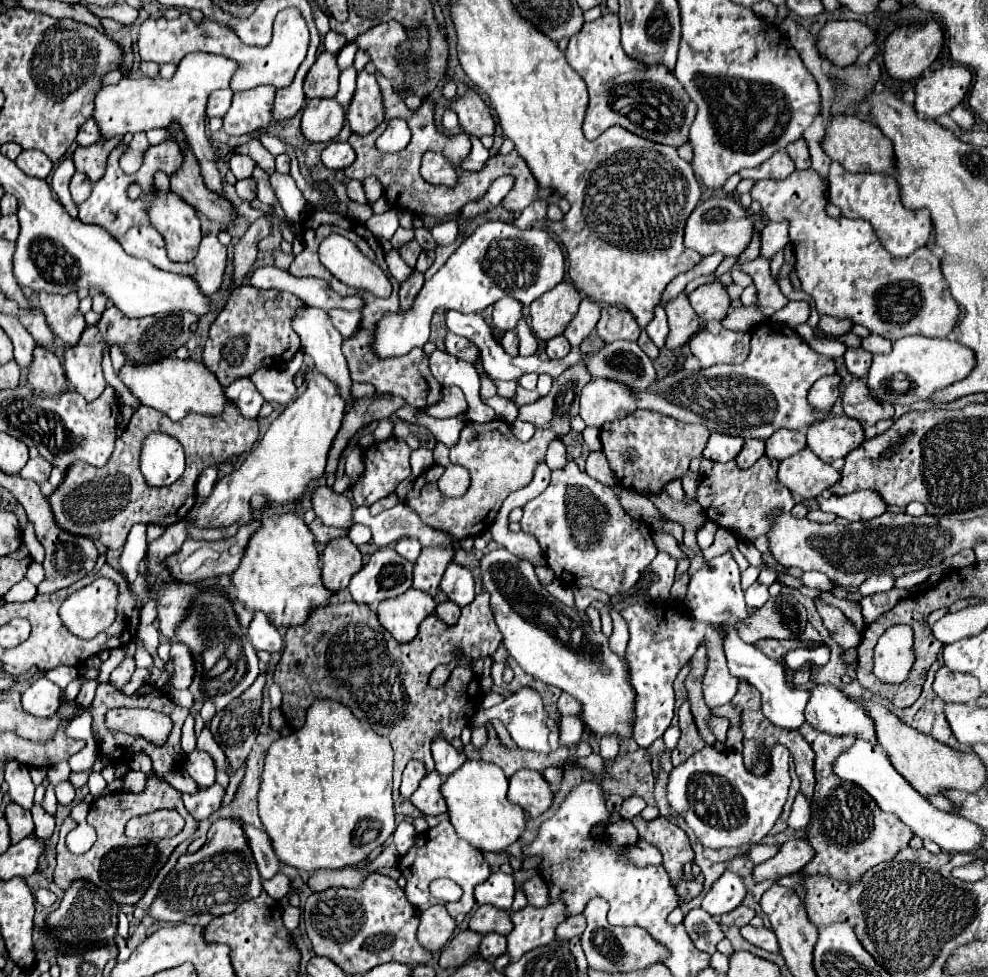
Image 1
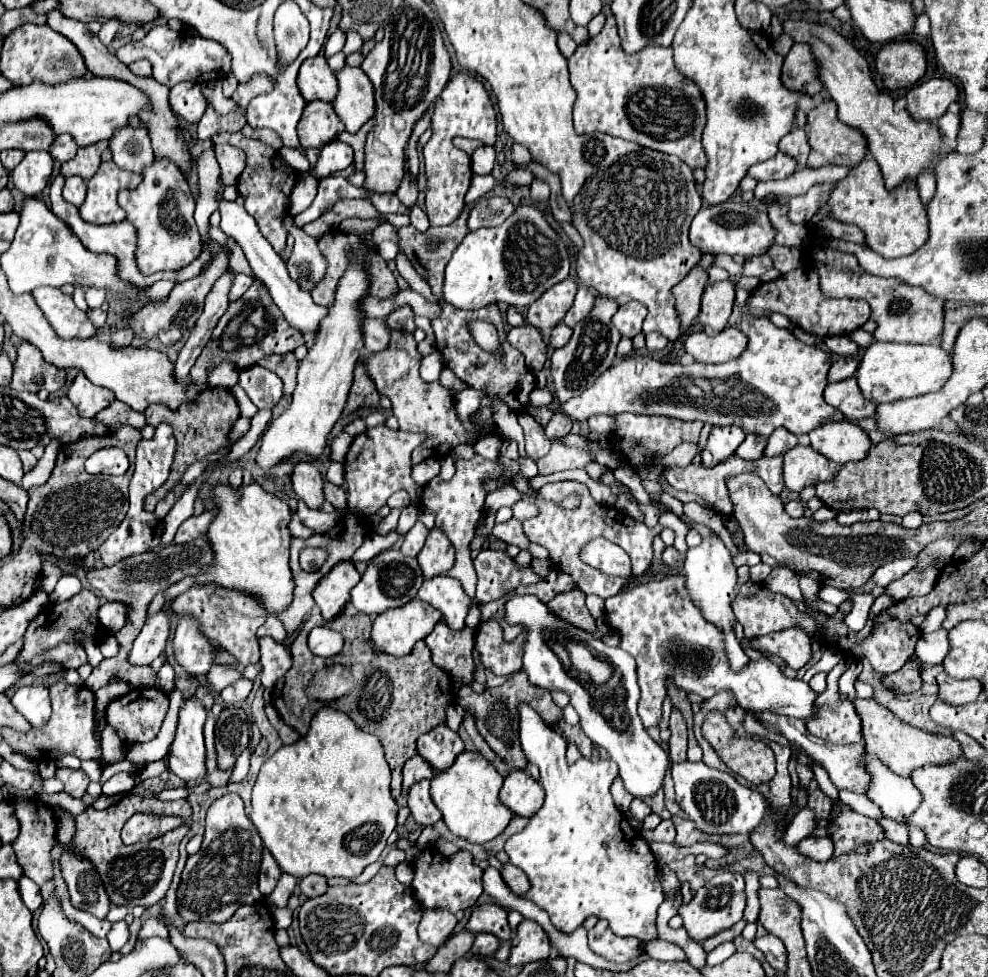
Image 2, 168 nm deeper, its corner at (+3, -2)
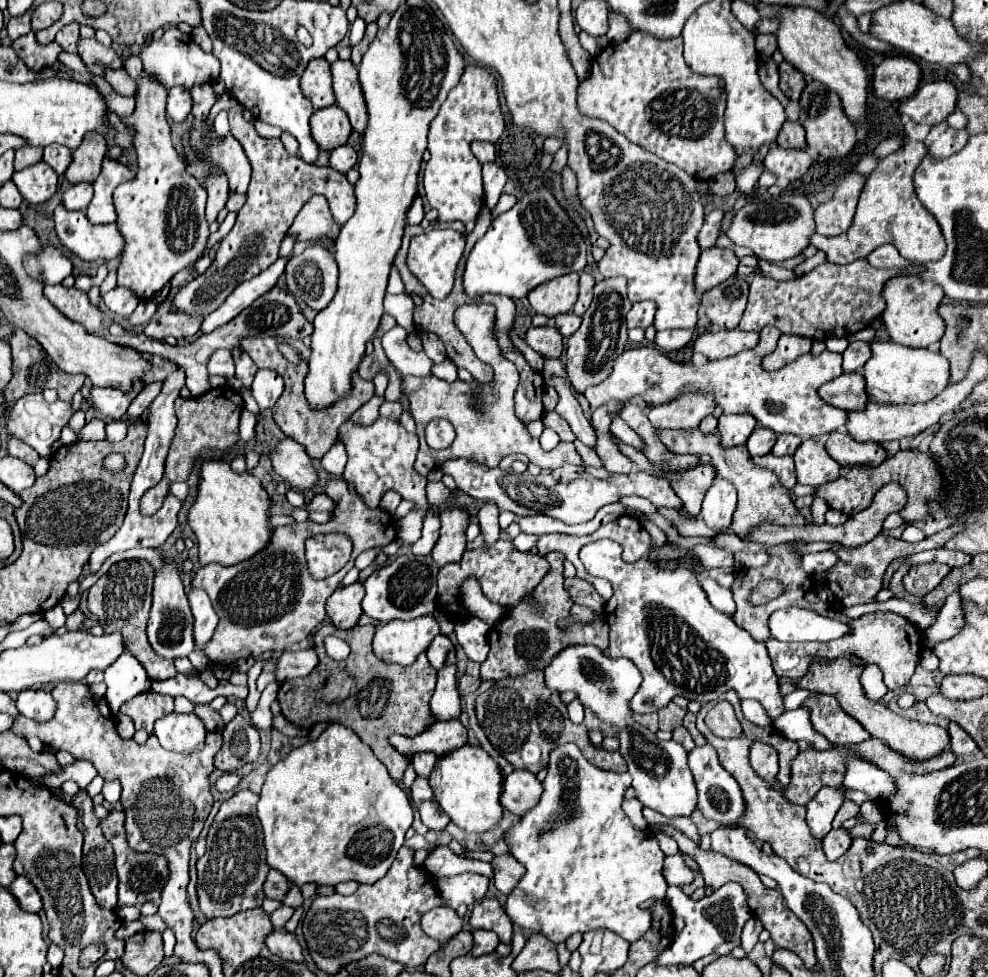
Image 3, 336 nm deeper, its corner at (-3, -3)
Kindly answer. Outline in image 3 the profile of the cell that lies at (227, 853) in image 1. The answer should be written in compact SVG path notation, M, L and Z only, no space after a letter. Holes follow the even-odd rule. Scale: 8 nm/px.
M239 790L237 794L233 794L229 800L225 800L209 828L207 834L207 852L203 858L197 860L197 874L199 874L199 882L197 882L197 894L199 894L199 906L201 912L207 918L217 918L217 916L233 916L241 910L253 910L257 906L261 906L263 902L263 882L269 874L271 868L267 868L265 862L265 846L263 846L263 832L261 832L261 824L257 818L257 804L259 794L253 794L251 790Z

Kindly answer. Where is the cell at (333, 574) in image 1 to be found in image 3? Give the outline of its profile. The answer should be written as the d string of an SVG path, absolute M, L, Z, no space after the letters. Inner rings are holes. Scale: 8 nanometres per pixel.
M359 582L343 588L343 590L335 590L331 594L331 598L327 600L327 616L331 618L333 626L339 630L351 630L353 626L357 626L363 610L361 610L361 600L365 596L365 590Z

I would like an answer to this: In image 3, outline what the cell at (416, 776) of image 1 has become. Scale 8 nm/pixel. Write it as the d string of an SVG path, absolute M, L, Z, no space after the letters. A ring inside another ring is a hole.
M417 752L413 756L413 766L415 766L417 776L425 776L427 778L431 774L433 766L435 766L435 760L437 760L437 756L431 754L431 752Z

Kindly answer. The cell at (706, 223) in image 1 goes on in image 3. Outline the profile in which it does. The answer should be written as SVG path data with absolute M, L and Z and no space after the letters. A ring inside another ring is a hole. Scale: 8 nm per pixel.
M781 194L777 200L755 200L737 212L727 236L733 244L751 248L759 258L779 264L783 260L799 256L809 246L809 238L815 234L813 216L815 208L807 196Z

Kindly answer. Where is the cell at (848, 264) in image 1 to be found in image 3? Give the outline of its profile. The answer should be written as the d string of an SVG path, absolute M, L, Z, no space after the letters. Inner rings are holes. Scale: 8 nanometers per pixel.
M917 276L897 278L885 286L883 298L887 302L887 308L883 312L883 322L893 342L911 348L927 348L931 342L941 340L945 332L945 322L937 312L937 306L943 298L943 288L939 284L931 280L921 280Z

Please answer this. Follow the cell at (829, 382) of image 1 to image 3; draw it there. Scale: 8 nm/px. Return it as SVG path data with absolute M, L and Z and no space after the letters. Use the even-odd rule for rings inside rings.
M851 342L843 352L843 372L859 370L871 358L871 346L867 342Z

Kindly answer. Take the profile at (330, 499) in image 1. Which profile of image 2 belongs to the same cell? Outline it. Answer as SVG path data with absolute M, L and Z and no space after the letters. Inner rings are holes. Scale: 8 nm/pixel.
M299 463L293 471L293 491L301 501L307 503L309 509L319 511L325 503L323 495L323 477L311 463Z

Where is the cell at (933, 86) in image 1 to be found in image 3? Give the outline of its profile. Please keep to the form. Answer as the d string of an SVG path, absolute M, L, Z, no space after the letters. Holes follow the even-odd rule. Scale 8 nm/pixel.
M931 82L899 104L899 114L919 124L941 124L957 106L957 90L951 82Z

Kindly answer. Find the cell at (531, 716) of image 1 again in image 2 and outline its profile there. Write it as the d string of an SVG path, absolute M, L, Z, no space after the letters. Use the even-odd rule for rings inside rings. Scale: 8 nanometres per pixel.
M527 703L517 705L517 711L519 711L519 741L521 741L521 749L523 749L527 761L529 761L529 763L535 763L535 765L539 767L539 771L541 771L541 785L543 785L543 789L545 789L545 803L543 803L543 807L535 813L533 819L529 819L529 825L527 825L521 833L513 835L513 837L505 843L505 851L507 851L507 855L509 855L509 863L513 863L515 867L523 869L523 871L527 873L529 881L531 881L531 891L529 891L525 897L531 899L531 901L535 901L541 909L545 909L545 911L549 913L553 925L555 925L557 929L565 931L565 933L571 933L573 929L577 929L589 915L597 915L599 919L607 919L611 931L613 931L615 935L619 935L619 937L637 937L637 939L643 941L643 943L657 941L659 935L657 935L657 923L655 923L655 919L657 919L657 909L659 909L659 905L665 901L665 893L663 893L661 881L659 881L659 877L657 877L657 861L655 861L655 857L653 857L649 845L647 845L641 837L635 839L635 837L637 837L637 831L629 825L629 821L623 821L621 811L615 807L615 803L613 803L613 799L611 799L609 787L611 787L613 779L617 777L617 765L615 765L611 759L605 759L605 761L595 759L595 763L593 763L593 761L587 761L587 759L579 759L577 763L567 765L567 761L565 761L565 749L567 749L565 739L563 739L553 727L549 727L549 725L543 721L543 717L541 717L537 711L533 711Z

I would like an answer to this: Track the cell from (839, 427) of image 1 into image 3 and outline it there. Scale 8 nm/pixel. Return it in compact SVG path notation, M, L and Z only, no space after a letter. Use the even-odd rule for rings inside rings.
M831 432L825 450L841 466L879 466L887 458L881 444L855 442L847 432Z

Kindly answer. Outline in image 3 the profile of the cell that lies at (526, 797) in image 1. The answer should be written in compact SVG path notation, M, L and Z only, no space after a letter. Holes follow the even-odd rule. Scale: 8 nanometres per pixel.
M513 770L503 780L503 792L501 792L501 806L517 816L523 816L535 802L539 802L543 794L541 782L531 774L529 770Z

